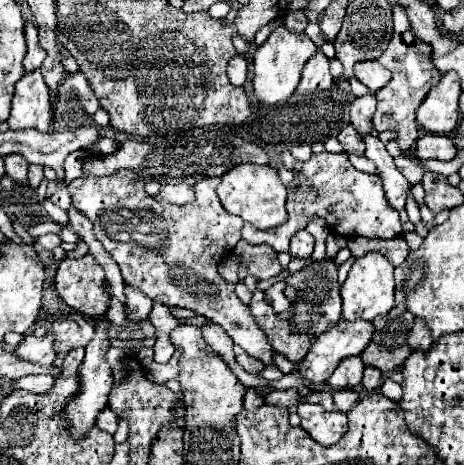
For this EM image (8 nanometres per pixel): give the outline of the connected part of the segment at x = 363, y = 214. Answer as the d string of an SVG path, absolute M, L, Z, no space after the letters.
M320 152L312 154L308 162L296 162L300 176L294 178L294 184L288 190L288 222L282 228L262 232L252 224L244 224L242 238L250 244L270 244L276 252L288 252L290 238L302 230L312 216L326 220L328 228L340 236L366 236L366 238L396 238L402 232L398 212L388 204L382 182L376 174L366 174L356 170L346 154Z

